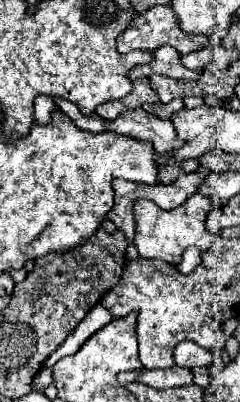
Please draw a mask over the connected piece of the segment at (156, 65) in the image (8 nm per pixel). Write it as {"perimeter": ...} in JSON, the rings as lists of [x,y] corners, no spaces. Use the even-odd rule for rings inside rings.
{"perimeter":[[[162,45],[152,55],[154,55],[154,59],[150,63],[152,73],[160,73],[160,75],[166,75],[166,77],[178,79],[178,81],[196,81],[200,77],[200,71],[190,71],[190,69],[182,67],[180,53],[172,47]]]}

